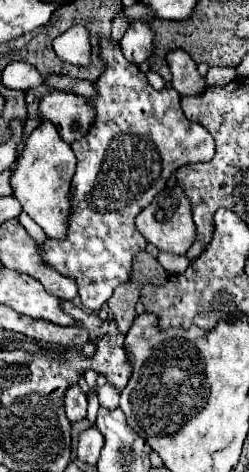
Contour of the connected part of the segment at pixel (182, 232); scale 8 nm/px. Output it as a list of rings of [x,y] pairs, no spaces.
[[[176,184],[174,188],[162,190],[154,198],[154,202],[146,206],[146,210],[140,216],[136,216],[136,228],[158,250],[170,252],[170,254],[186,254],[194,242],[194,220],[192,220],[190,202],[182,192],[182,188]]]

